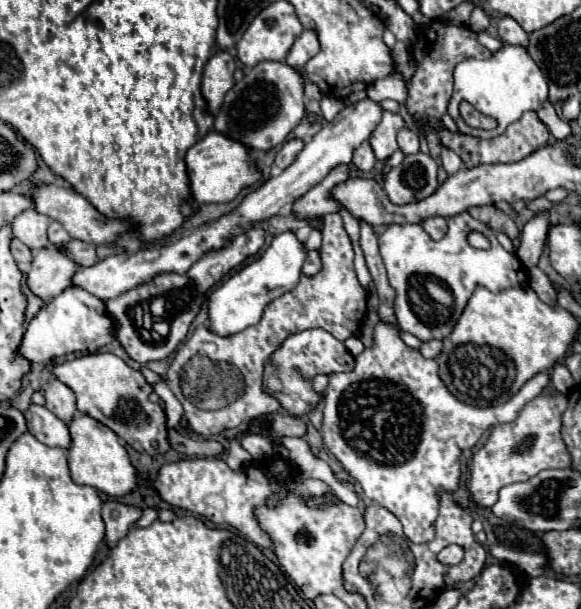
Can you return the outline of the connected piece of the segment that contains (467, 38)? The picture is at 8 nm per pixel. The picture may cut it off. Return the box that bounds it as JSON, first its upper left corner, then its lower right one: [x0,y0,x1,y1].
[406,21,492,129]

